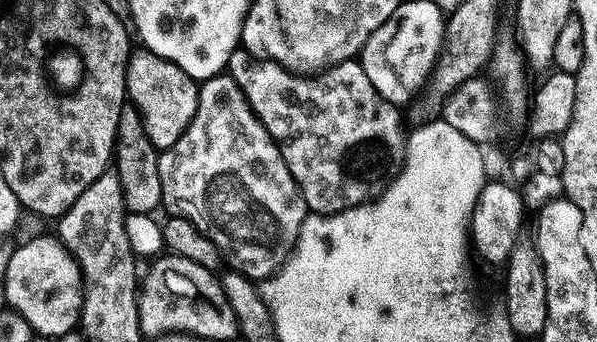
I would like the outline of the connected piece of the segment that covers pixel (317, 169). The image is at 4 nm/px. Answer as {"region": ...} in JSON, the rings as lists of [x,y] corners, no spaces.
{"region":[[[239,47],[230,56],[228,76],[240,87],[250,110],[278,143],[288,171],[298,185],[310,213],[339,213],[357,205],[364,205],[381,197],[398,177],[406,161],[407,130],[402,130],[399,106],[384,99],[372,87],[372,79],[364,75],[364,67],[357,60],[345,61],[317,75],[299,75],[277,65],[274,61],[260,61]]]}

